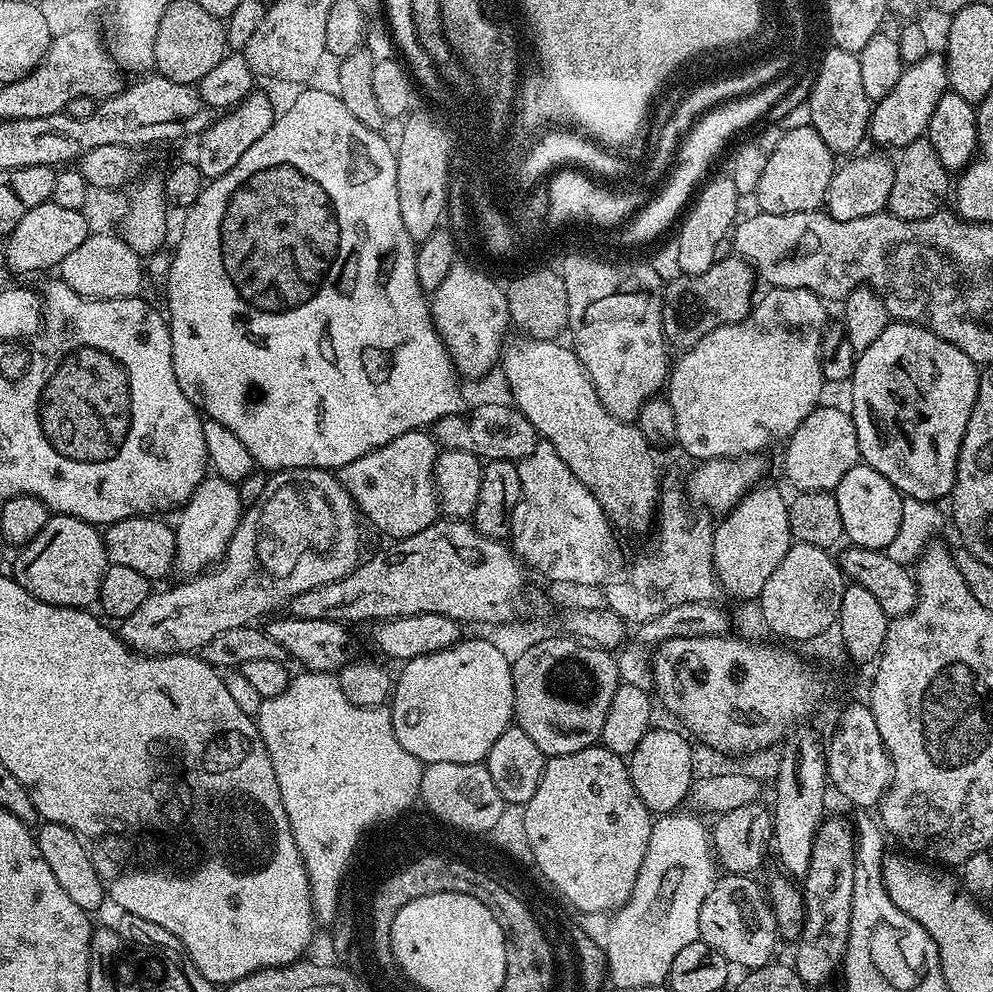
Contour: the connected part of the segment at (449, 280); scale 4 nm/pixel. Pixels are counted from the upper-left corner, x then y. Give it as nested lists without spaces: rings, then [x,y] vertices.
[[[457,262],[453,264],[450,274],[446,274],[442,286],[431,293],[430,307],[432,321],[457,377],[468,382],[478,380],[497,367],[506,344],[504,335],[510,329],[508,294],[502,284],[500,288],[499,282],[491,280],[486,273]]]

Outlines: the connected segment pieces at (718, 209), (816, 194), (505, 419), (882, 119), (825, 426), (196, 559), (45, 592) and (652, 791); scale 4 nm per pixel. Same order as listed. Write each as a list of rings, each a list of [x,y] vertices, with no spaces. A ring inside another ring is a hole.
[[[721,174],[717,180],[710,180],[695,193],[690,207],[679,221],[680,233],[674,237],[678,266],[681,273],[686,276],[702,274],[716,263],[718,259],[716,244],[722,243],[723,240],[725,243],[729,239],[734,228],[734,221],[737,219],[736,207],[742,204],[742,197],[734,190],[734,182],[731,178]]]
[[[801,122],[797,128],[789,127],[782,134],[782,142],[778,142],[778,146],[768,153],[766,170],[762,170],[762,178],[758,178],[754,193],[755,207],[770,214],[817,211],[828,193],[834,171],[832,160],[834,153],[826,146],[826,142],[822,142],[822,138],[818,138],[818,130],[814,130],[811,124]]]
[[[511,403],[478,406],[471,414],[473,416],[467,420],[464,414],[455,412],[431,425],[431,435],[441,449],[466,450],[485,461],[511,460],[513,462],[519,462],[522,458],[526,458],[526,454],[534,452],[534,446],[538,443],[536,427],[524,417],[519,408]]]
[[[929,54],[922,62],[914,62],[905,67],[902,78],[898,78],[894,90],[886,94],[886,98],[875,101],[872,109],[872,120],[868,123],[868,136],[876,144],[889,144],[893,150],[899,150],[925,135],[930,122],[930,114],[934,114],[934,106],[938,106],[938,98],[942,98],[948,87],[948,65],[943,55]]]
[[[817,406],[788,437],[784,448],[784,472],[796,492],[832,492],[846,473],[861,463],[858,431],[851,411]]]
[[[205,475],[204,481],[194,490],[194,494],[188,499],[187,504],[179,509],[180,521],[175,521],[176,529],[176,563],[175,571],[181,572],[181,577],[191,578],[199,576],[201,572],[213,567],[223,557],[225,550],[228,549],[230,538],[234,530],[240,524],[240,517],[245,511],[245,504],[240,501],[240,490],[237,485],[229,480],[224,480],[218,475]]]
[[[49,515],[40,533],[17,552],[20,553],[12,564],[10,575],[22,590],[34,594],[34,598],[54,606],[83,609],[99,601],[102,578],[109,562],[97,525],[73,516]]]
[[[649,728],[642,742],[638,742],[638,746],[626,760],[630,782],[634,782],[634,790],[638,798],[642,798],[648,811],[653,814],[671,814],[677,811],[683,805],[680,803],[689,799],[694,781],[689,737],[683,731],[672,728]]]

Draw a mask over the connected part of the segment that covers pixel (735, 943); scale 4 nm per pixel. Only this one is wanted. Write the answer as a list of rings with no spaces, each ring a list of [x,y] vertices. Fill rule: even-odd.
[[[748,874],[717,875],[710,894],[702,901],[702,910],[698,914],[700,939],[711,948],[718,950],[729,965],[740,967],[740,970],[761,968],[773,961],[778,929],[776,916],[763,887],[752,880]]]

